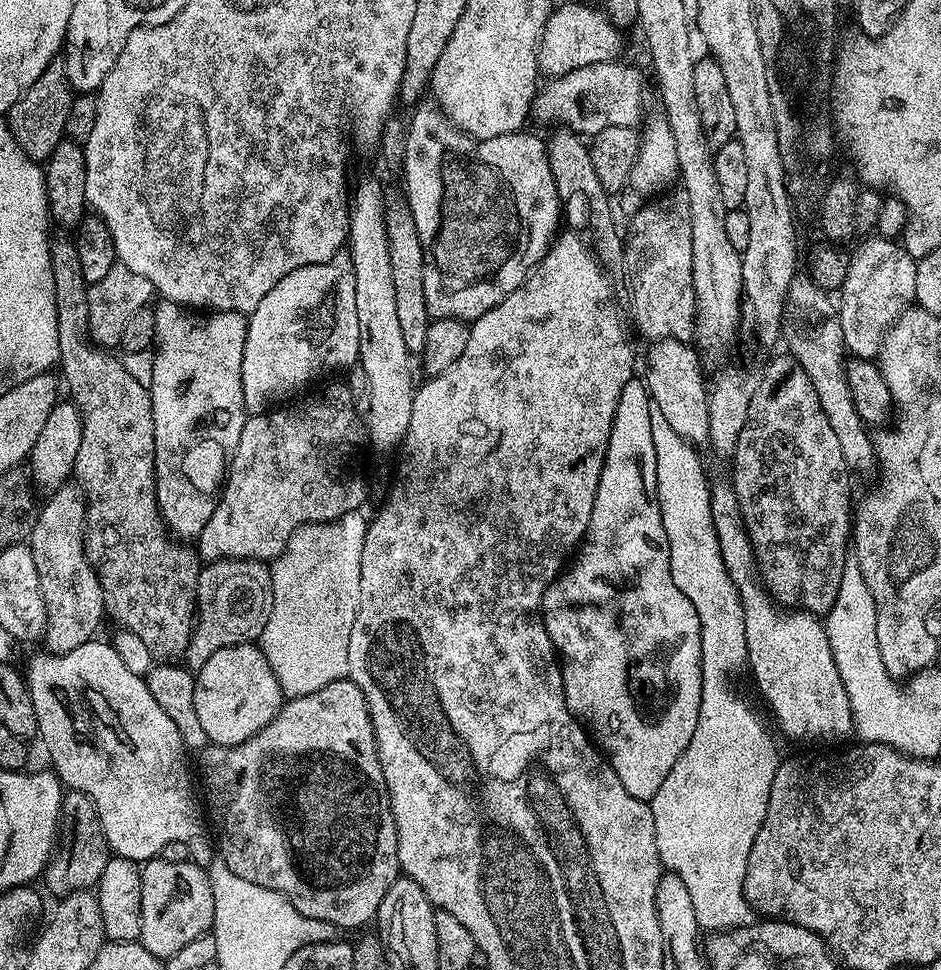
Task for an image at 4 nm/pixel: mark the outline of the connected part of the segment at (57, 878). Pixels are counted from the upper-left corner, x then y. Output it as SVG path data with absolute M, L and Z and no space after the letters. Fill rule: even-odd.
M65 791L64 801L60 807L58 843L48 867L44 870L42 884L45 884L56 898L95 889L102 878L102 870L106 870L109 858L110 849L94 802L81 792Z

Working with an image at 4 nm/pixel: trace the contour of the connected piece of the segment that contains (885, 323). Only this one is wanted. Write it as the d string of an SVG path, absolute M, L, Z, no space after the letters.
M870 236L858 250L856 256L849 261L847 276L841 294L846 304L846 312L841 313L840 325L847 351L857 359L875 359L880 352L884 337L901 315L915 301L917 261L905 245L898 245L895 239L881 236Z

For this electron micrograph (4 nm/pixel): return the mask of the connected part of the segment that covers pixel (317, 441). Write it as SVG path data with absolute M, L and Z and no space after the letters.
M347 383L332 384L321 392L313 394L309 400L300 400L289 408L277 407L275 410L249 415L248 421L242 426L242 438L238 438L238 446L234 450L232 459L228 462L228 474L222 485L222 491L216 502L216 509L212 511L212 517L206 521L204 528L198 537L198 555L201 561L213 560L263 560L275 562L286 550L290 538L299 528L306 524L325 524L331 520L342 518L346 514L357 511L360 503L368 496L368 480L364 477L364 468L356 457L356 435L361 435L362 428L356 425L358 413L354 406L354 398L350 394Z

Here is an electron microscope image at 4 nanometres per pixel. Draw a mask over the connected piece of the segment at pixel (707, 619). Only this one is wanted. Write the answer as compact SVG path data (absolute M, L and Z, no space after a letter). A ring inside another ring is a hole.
M663 418L653 419L652 425L654 426L654 452L658 454L656 497L660 503L662 522L666 526L666 534L668 535L672 577L674 578L674 584L678 586L678 590L682 590L682 594L686 594L686 598L690 598L690 602L694 608L698 610L700 629L702 630L703 660L700 721L694 730L694 738L690 738L690 746L686 746L682 758L678 758L678 762L674 762L674 770L670 770L666 782L662 782L658 794L654 794L654 798L650 802L650 807L654 814L654 834L658 842L658 854L660 855L661 865L678 878L682 878L682 882L686 882L686 888L690 890L690 898L694 901L694 910L698 914L698 922L700 923L701 929L727 930L730 928L740 928L744 924L753 923L754 920L748 899L744 896L744 879L746 878L746 868L748 866L748 859L750 858L750 846L754 846L754 838L766 818L768 803L770 802L770 792L774 786L774 778L776 777L778 755L776 756L776 744L772 741L771 734L764 729L764 724L756 717L755 710L735 692L736 684L732 681L732 672L738 671L740 667L743 669L748 659L748 651L746 650L746 618L744 617L738 590L734 586L734 582L730 578L730 574L724 565L722 550L720 549L719 540L714 530L714 518L712 517L712 510L710 508L710 494L712 493L710 476L704 473L704 464L700 461L699 454L696 453L699 452L697 445L690 443L682 434L678 434L678 430L674 430L674 426L670 426L670 422Z

